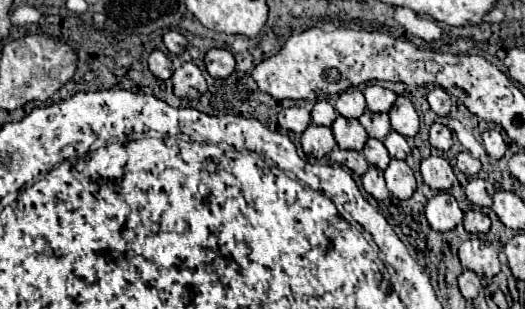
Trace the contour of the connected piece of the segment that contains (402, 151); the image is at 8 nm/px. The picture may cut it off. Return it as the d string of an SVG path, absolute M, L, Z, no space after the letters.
M396 131L388 133L388 137L384 139L384 145L386 145L392 159L408 159L410 157L410 145L408 145L406 137L402 137Z

